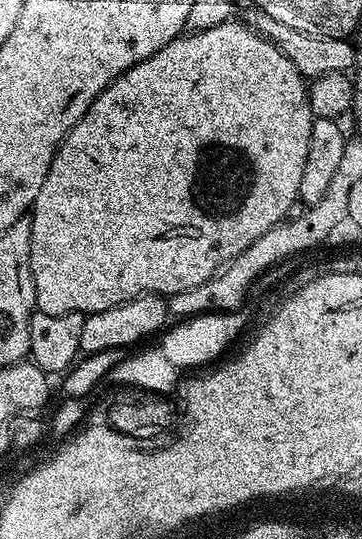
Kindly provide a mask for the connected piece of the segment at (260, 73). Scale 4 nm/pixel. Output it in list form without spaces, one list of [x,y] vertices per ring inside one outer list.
[[[221,23],[212,29],[183,33],[168,41],[164,49],[152,53],[152,57],[140,61],[140,65],[128,69],[102,90],[100,97],[92,101],[88,113],[84,113],[84,117],[80,117],[78,124],[67,133],[50,162],[48,177],[44,177],[44,185],[40,185],[40,193],[36,193],[36,201],[28,215],[32,229],[30,264],[32,281],[36,285],[37,310],[49,315],[80,311],[87,316],[112,309],[137,295],[169,297],[196,289],[196,285],[204,285],[215,278],[226,264],[244,253],[248,245],[264,237],[268,229],[283,222],[295,210],[293,207],[299,202],[300,177],[304,174],[314,121],[307,80],[303,79],[296,65],[292,65],[276,45],[272,45],[272,41],[257,35],[245,23]]]

